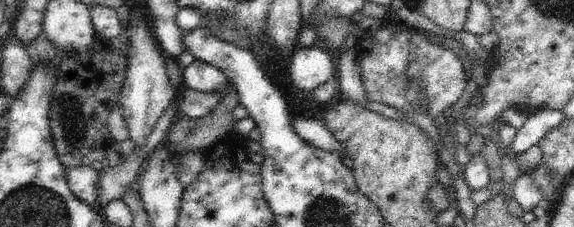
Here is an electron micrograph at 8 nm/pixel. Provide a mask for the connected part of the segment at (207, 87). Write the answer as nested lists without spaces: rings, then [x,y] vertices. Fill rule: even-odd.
[[[193,61],[187,69],[183,69],[183,85],[187,85],[187,89],[199,93],[219,93],[225,83],[227,77],[215,65]]]

